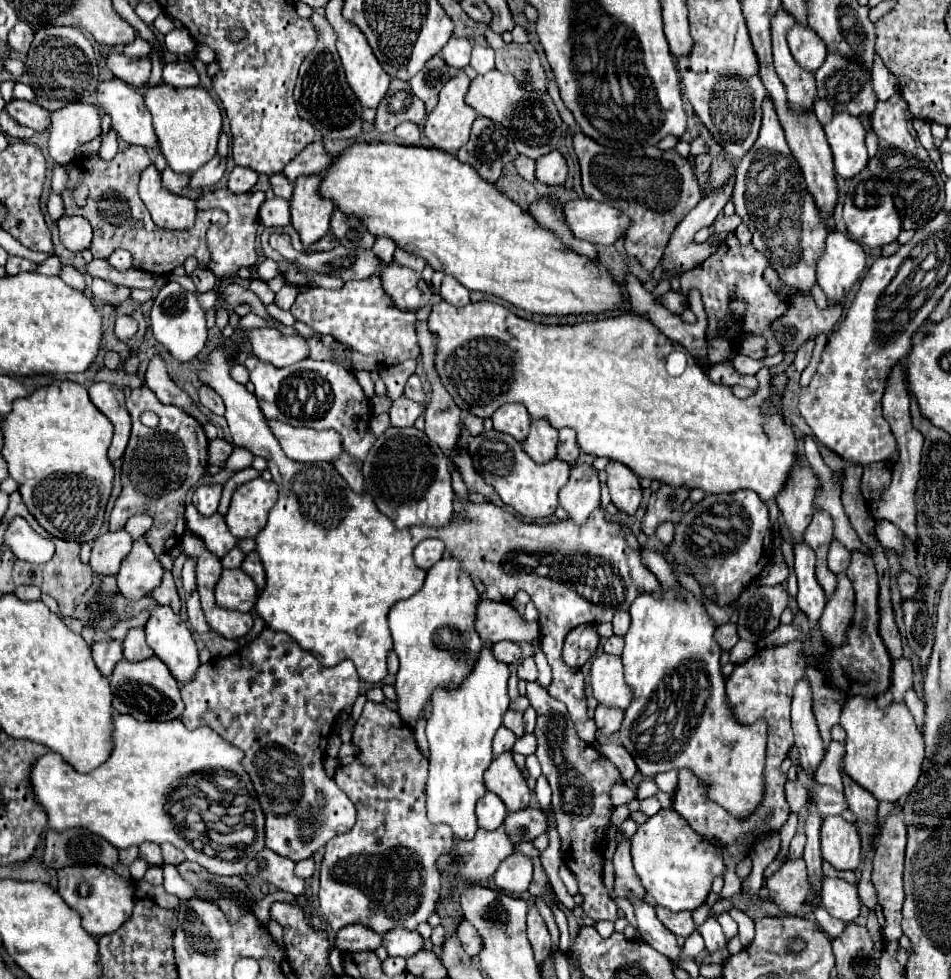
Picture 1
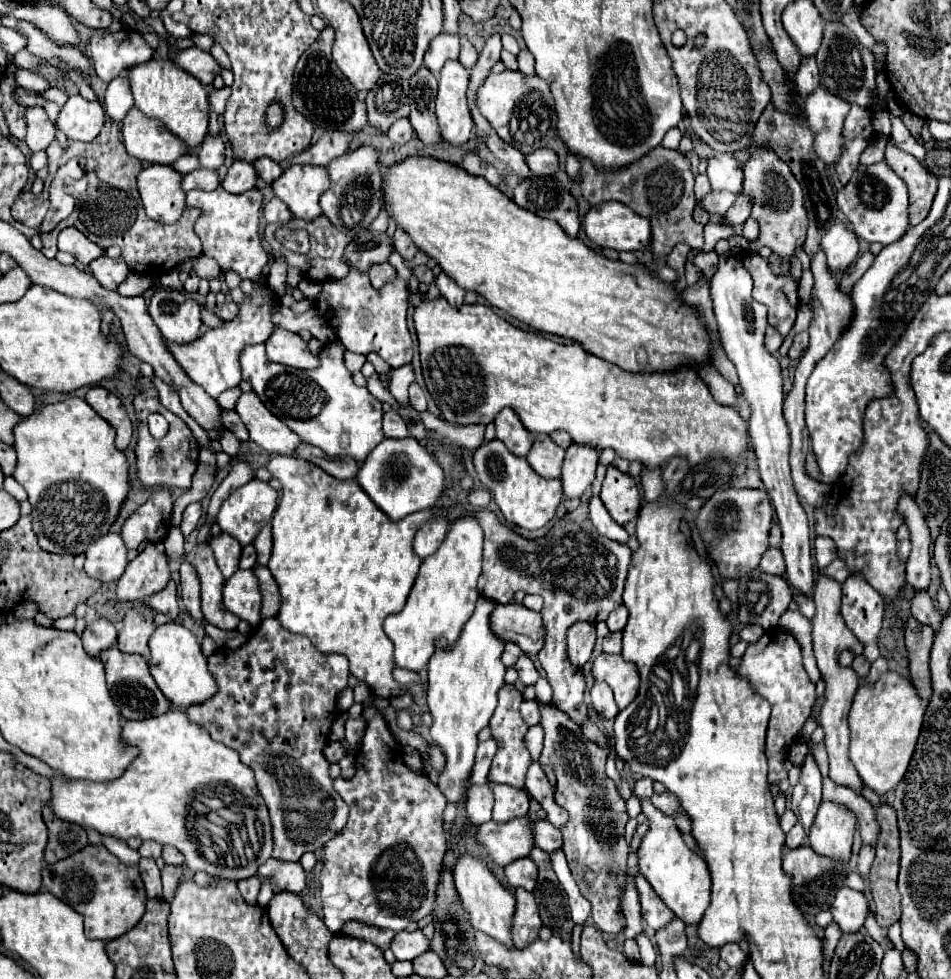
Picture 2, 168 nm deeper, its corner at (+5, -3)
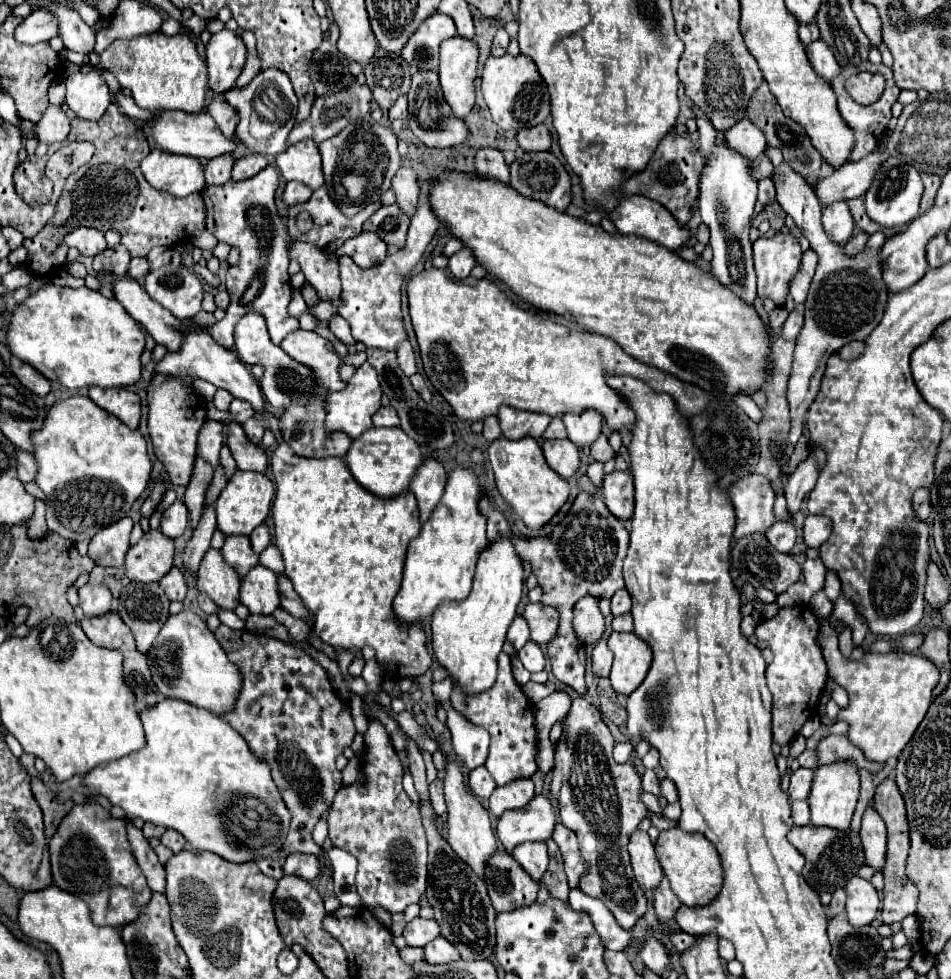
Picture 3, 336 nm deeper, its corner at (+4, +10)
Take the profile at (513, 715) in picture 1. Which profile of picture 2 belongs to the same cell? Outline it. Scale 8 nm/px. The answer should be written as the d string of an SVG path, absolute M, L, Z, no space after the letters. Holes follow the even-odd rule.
M504 685L498 691L498 707L496 707L494 717L490 721L492 735L496 737L498 743L502 743L502 747L498 749L498 753L494 757L494 763L492 763L488 779L494 781L494 783L506 783L506 785L512 785L512 787L524 787L524 775L526 775L528 765L532 763L530 753L524 747L524 735L526 735L528 727L524 725L524 721L520 717L520 711L518 711L520 703L522 703L520 691L516 691L514 685Z

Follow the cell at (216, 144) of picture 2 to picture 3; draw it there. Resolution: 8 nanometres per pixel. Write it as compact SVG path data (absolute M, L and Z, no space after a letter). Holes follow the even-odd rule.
M215 100L215 102L211 102L209 108L207 108L207 114L213 116L213 120L219 124L219 128L221 128L221 132L223 132L225 136L233 136L233 134L235 134L237 114L235 114L235 110L231 108L229 102L225 102L225 100Z

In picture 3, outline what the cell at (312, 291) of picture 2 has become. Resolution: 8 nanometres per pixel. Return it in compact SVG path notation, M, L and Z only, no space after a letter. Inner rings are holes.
M361 232L355 238L347 240L335 253L336 256L347 254L361 268L371 268L373 264L379 264L383 256L387 256L387 244L383 244L375 232Z

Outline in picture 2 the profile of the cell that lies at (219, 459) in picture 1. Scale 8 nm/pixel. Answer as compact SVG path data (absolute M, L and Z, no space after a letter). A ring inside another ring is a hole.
M200 463L196 473L194 473L194 479L192 479L192 487L188 489L188 493L180 495L176 501L174 501L174 511L172 511L172 525L180 525L182 521L182 513L184 509L194 503L194 501L202 501L206 497L206 493L210 491L212 483L216 479L216 471L212 467L208 467L206 463Z

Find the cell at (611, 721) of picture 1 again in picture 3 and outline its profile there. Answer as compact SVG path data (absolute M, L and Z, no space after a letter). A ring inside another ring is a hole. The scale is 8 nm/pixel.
M599 640L593 648L593 670L599 678L607 678L609 676L609 668L613 662L613 652L607 646L607 640Z

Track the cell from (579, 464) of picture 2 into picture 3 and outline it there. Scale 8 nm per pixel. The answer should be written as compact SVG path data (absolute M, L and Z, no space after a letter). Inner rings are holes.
M585 410L583 414L563 414L563 424L567 428L567 438L575 442L579 450L589 448L601 434L603 418L597 410Z

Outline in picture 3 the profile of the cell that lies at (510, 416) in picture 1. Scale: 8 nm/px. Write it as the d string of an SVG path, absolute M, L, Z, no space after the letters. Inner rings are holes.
M501 408L499 410L499 422L503 436L507 440L521 440L521 438L541 438L541 434L547 430L551 416L543 416L537 412L521 412L517 408Z

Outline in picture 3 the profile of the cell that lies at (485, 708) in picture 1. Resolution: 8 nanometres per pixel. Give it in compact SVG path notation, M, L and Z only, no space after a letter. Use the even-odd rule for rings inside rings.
M507 536L491 542L477 560L471 594L461 602L443 602L431 622L431 642L437 662L447 668L463 694L483 692L497 676L497 656L505 634L515 618L515 608L523 590L523 562Z

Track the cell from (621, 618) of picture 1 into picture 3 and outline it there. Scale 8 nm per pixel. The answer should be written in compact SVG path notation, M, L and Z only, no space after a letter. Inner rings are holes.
M623 588L623 590L615 592L615 596L611 598L611 612L613 612L613 616L619 616L629 610L631 610L631 594Z

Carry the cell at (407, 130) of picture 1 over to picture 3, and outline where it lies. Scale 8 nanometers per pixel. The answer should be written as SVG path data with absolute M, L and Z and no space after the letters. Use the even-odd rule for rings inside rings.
M399 96L399 100L391 106L391 110L387 112L389 114L389 118L391 120L403 120L403 122L407 122L407 118L409 118L409 112L407 112L407 96Z

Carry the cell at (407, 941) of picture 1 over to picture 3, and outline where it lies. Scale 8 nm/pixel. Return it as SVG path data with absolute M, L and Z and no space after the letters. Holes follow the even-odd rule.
M413 918L405 930L403 936L407 940L409 946L425 946L431 940L435 940L439 936L439 924L435 920L425 920L425 918Z

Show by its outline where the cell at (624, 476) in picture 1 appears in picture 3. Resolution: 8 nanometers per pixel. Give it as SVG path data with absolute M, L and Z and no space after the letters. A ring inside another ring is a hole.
M611 472L603 478L603 502L607 510L619 518L629 520L633 516L633 480L629 472Z

